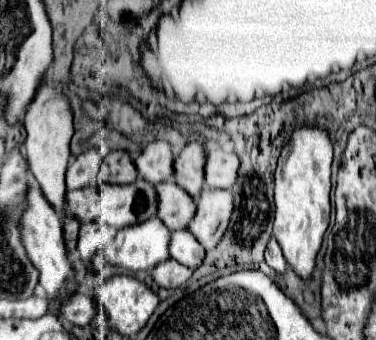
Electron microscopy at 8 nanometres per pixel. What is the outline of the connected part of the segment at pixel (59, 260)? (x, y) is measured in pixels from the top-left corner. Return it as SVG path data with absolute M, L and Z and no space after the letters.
M29 182L29 190L25 194L25 214L21 216L19 230L21 230L21 244L25 246L25 252L29 254L29 260L39 270L39 284L45 288L49 298L55 298L67 280L69 274L73 274L71 264L67 260L65 240L63 240L63 226L59 214L53 210L53 206L47 202L47 198L41 194L41 188L37 182Z

